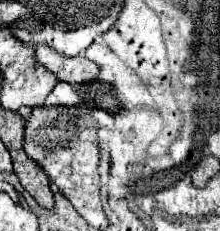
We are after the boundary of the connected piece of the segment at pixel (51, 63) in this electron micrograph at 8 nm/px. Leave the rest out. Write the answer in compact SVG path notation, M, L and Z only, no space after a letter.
M48 45L36 47L36 61L44 65L48 71L56 75L58 81L78 85L78 83L88 83L98 77L98 65L92 63L90 59L78 55L78 57L64 57L50 49Z

